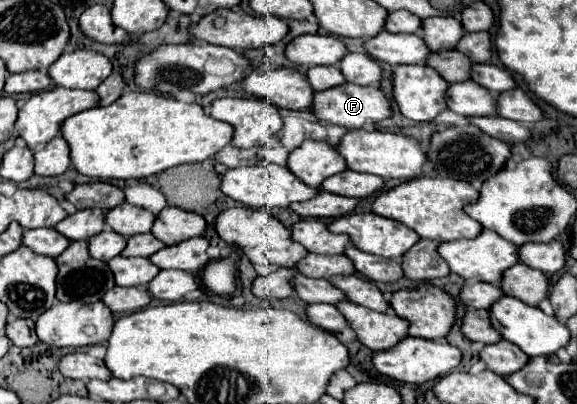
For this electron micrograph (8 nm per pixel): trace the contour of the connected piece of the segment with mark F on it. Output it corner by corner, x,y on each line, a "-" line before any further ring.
340,84
330,90
314,92
314,102
310,112
320,122
330,122
336,126
342,126
346,130
358,130
366,124
376,124
390,116
390,102
388,98
376,88
376,86
356,86
356,84

